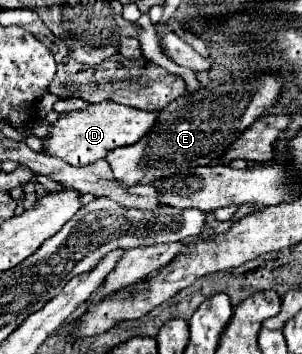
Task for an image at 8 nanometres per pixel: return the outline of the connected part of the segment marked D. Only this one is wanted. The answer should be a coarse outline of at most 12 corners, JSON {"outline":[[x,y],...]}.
{"outline":[[114,102],[60,114],[42,152],[70,166],[138,142],[154,112]]}

